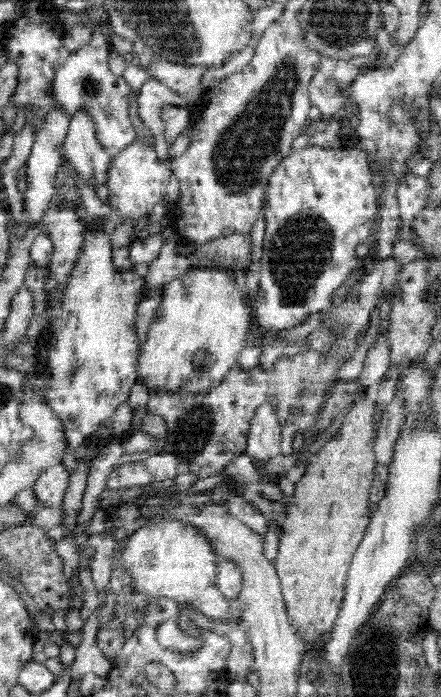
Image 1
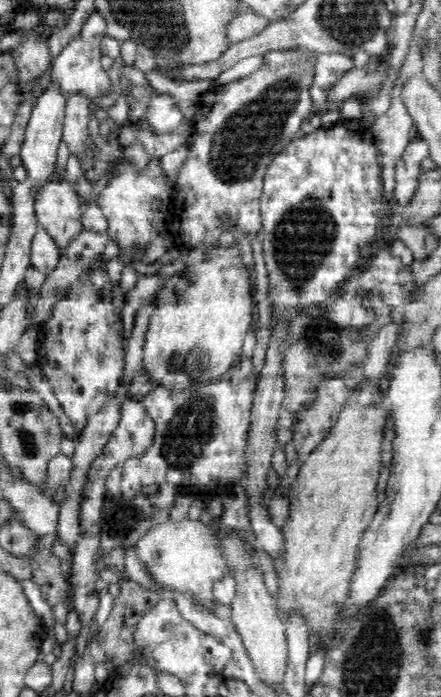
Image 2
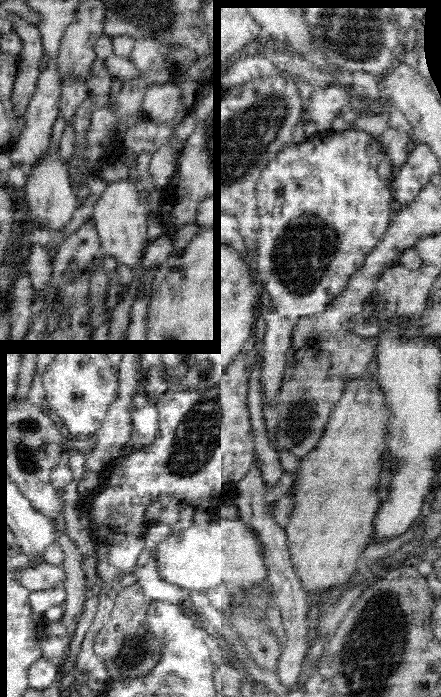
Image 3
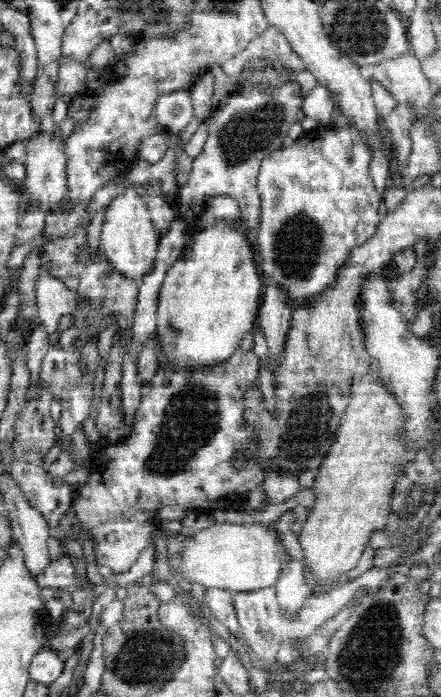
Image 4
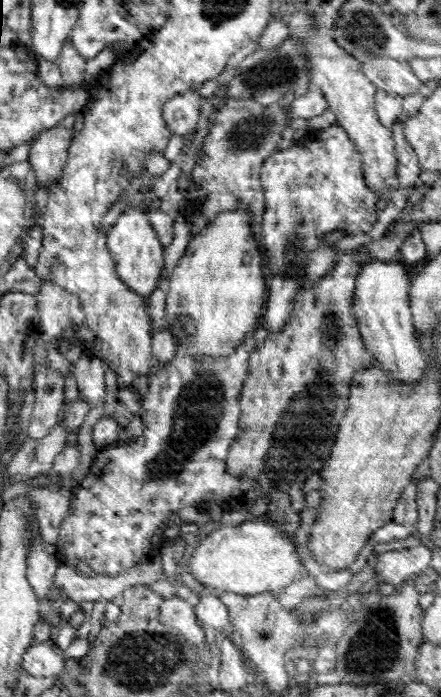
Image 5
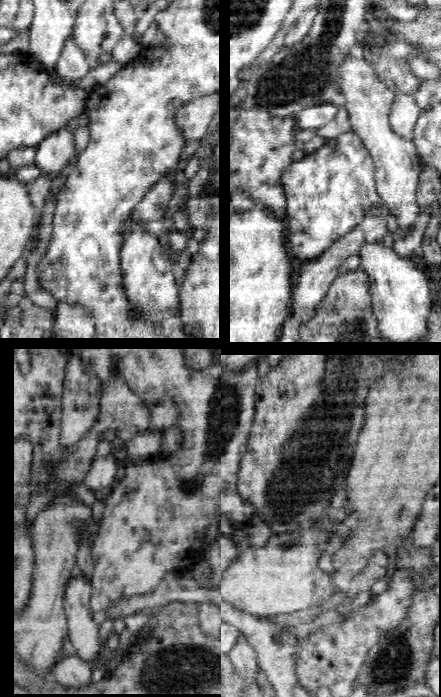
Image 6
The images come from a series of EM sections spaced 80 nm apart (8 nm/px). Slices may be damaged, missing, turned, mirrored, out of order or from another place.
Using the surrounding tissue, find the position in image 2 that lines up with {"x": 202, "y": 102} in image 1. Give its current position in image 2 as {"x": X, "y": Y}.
{"x": 201, "y": 101}

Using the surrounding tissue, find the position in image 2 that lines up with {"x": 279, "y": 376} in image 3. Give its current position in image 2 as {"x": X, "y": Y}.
{"x": 282, "y": 375}

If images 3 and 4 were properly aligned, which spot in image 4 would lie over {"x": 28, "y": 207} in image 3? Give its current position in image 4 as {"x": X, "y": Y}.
{"x": 29, "y": 208}

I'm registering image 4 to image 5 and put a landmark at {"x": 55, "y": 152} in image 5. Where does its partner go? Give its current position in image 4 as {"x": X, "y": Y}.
{"x": 51, "y": 150}

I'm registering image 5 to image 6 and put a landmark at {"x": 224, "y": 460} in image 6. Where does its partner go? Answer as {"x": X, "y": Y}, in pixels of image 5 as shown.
{"x": 211, "y": 438}

